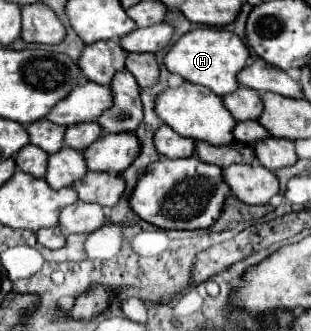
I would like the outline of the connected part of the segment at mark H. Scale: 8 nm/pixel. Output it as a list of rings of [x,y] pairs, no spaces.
[[[194,28],[168,50],[168,54],[164,56],[164,66],[168,72],[178,74],[188,82],[206,86],[216,96],[224,96],[238,88],[236,74],[246,66],[248,56],[248,48],[234,32],[218,28]]]

